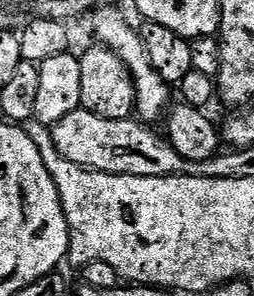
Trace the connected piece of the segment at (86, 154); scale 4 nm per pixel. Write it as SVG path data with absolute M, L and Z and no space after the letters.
M82 108L71 112L71 116L63 116L63 120L52 126L51 133L55 148L61 155L75 164L86 166L88 170L123 176L170 178L172 174L186 173L191 166L160 133L157 135L153 128L132 117L107 120Z

